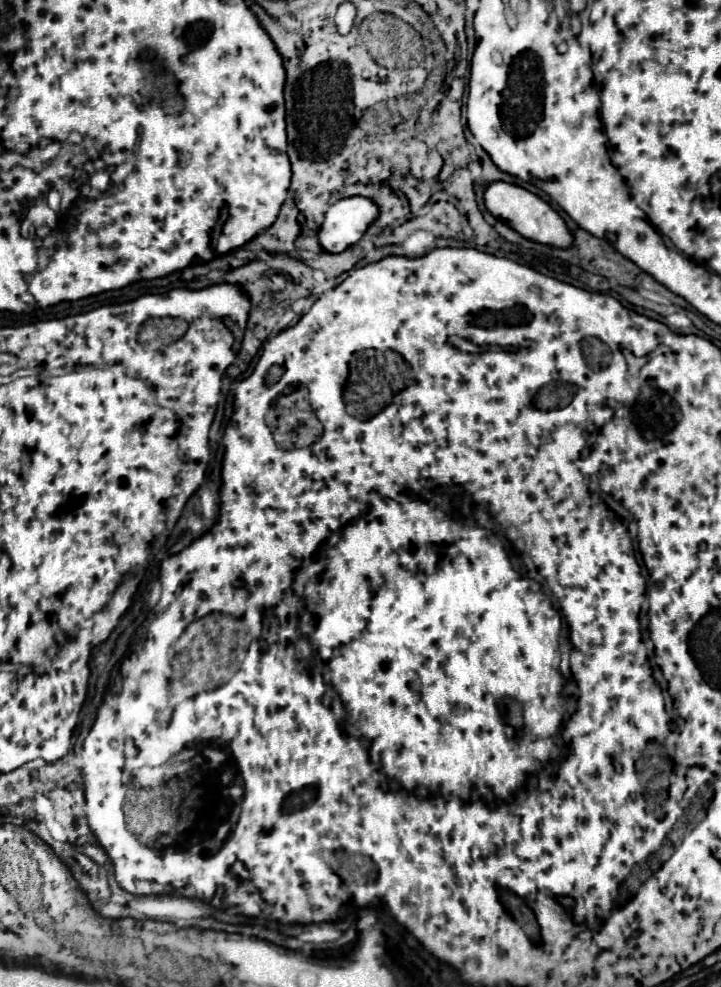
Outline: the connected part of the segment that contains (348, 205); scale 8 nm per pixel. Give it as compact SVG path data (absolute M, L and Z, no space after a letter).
M347 197L337 201L327 211L319 229L321 247L329 253L343 253L365 235L377 217L379 207L367 197Z

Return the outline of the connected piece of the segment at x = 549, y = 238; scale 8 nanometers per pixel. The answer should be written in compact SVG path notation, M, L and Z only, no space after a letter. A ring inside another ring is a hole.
M495 181L487 187L485 191L485 207L487 211L505 221L511 229L515 229L521 237L535 241L535 243L543 243L549 247L557 247L557 249L569 249L573 245L573 235L567 229L565 221L559 217L559 213L555 209L551 209L549 203L545 203L541 197L533 195L531 191L511 185L511 183L503 183L503 181Z

